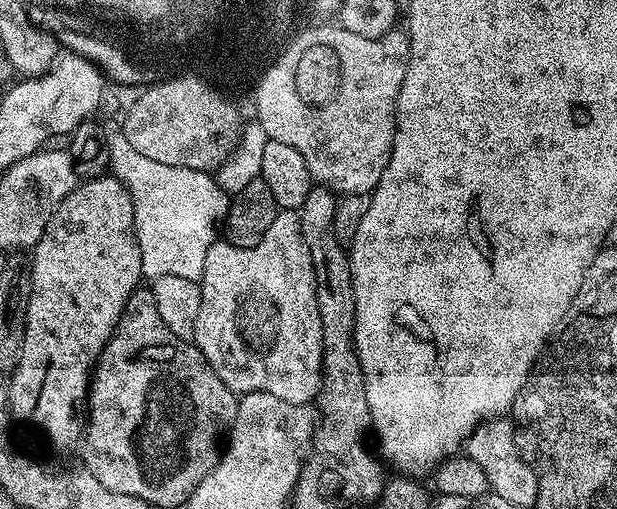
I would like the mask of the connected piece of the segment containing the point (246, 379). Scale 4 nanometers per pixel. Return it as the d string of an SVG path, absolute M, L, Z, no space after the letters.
M276 212L265 239L257 247L237 247L226 239L211 245L201 278L201 311L197 313L193 344L217 371L221 383L236 395L269 392L291 405L318 398L323 383L321 315L315 298L313 259L309 259L309 247L305 247L301 235L298 212Z

